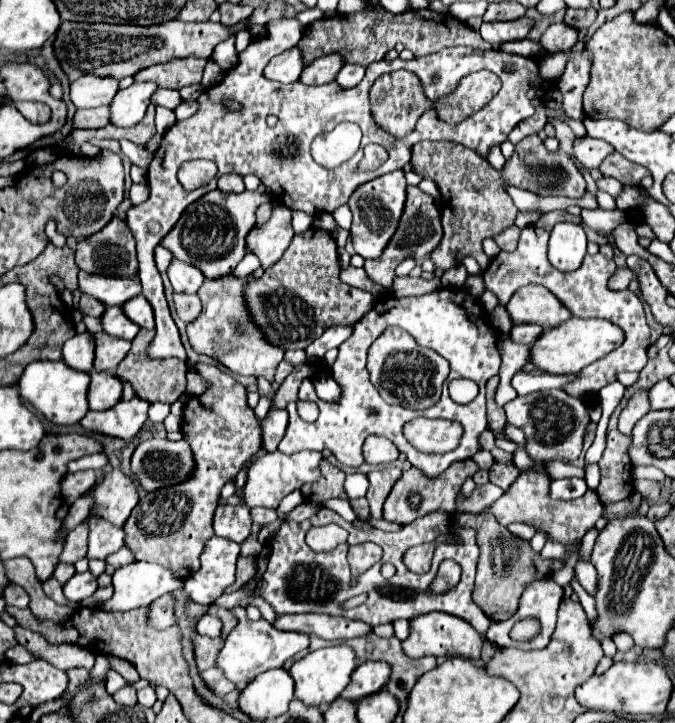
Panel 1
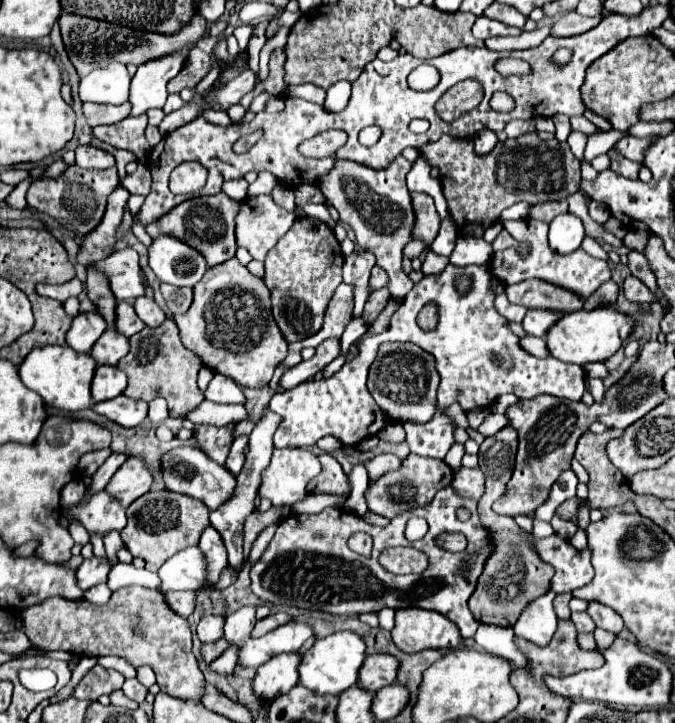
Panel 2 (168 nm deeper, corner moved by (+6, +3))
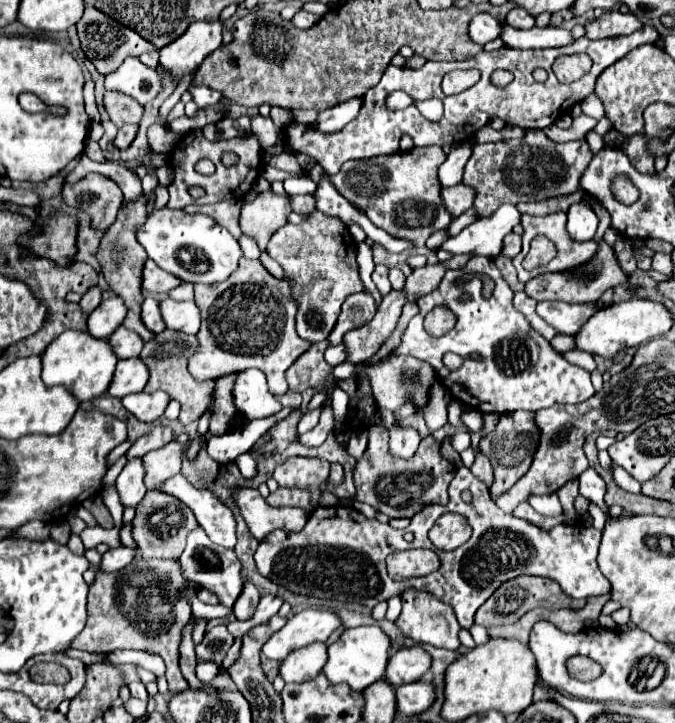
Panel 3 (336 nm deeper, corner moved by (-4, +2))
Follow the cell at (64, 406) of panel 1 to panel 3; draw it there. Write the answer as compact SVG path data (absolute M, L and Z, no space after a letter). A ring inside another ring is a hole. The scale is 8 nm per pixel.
M66 330L42 354L42 380L46 386L66 386L80 402L94 400L108 390L116 362L116 352L108 346L108 340L94 338L88 332Z

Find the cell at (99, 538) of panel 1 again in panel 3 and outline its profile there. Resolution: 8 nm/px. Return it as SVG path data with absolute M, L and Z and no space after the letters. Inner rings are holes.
M142 458L130 460L120 472L116 484L120 484L120 498L124 506L138 506L146 494L144 486L144 464Z

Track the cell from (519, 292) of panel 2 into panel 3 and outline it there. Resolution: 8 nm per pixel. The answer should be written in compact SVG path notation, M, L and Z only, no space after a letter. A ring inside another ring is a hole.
M600 240L598 250L592 256L592 262L586 262L584 266L576 266L574 270L566 270L566 272L540 274L540 276L532 278L524 290L534 300L562 300L562 302L570 302L570 304L582 304L582 302L596 302L606 290L626 284L628 278L630 276L618 264L612 246L608 246L606 240Z

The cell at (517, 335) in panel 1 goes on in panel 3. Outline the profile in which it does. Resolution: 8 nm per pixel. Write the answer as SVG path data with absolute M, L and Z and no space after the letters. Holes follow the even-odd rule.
M538 302L536 314L552 324L560 334L576 334L598 310L596 304L566 304L566 302Z

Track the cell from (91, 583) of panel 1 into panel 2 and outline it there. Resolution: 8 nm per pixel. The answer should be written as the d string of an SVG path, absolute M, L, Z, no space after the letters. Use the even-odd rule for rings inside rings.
M88 559L84 561L78 569L76 569L76 585L86 591L98 583L104 583L106 577L108 577L108 571L110 571L110 563L104 559Z

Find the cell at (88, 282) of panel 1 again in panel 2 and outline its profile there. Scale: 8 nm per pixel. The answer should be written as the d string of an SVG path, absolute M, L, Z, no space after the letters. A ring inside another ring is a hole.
M130 247L114 251L110 257L96 261L92 269L106 273L108 285L116 297L116 301L134 301L136 297L144 295L144 285L140 279L140 265L138 253Z

